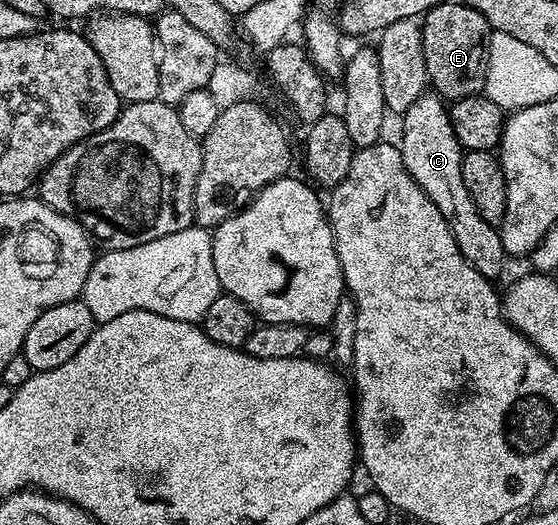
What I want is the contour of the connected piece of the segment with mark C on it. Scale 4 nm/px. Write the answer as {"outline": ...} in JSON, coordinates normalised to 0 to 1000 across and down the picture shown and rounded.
{"outline":[[[760,179],[719,217],[722,229],[722,261],[711,267],[711,280],[722,291],[726,324],[769,370],[769,385],[790,400],[790,415],[805,423],[805,438],[812,438],[812,453],[819,461],[819,476],[864,526],[889,530],[901,518],[901,501],[912,495],[905,469],[898,469],[894,436],[889,429],[869,423],[862,408],[855,408],[855,392],[841,377],[841,362],[833,362],[833,347],[826,339],[826,309],[833,284],[823,276],[819,255],[808,238],[808,215],[803,200],[785,181]]]}

